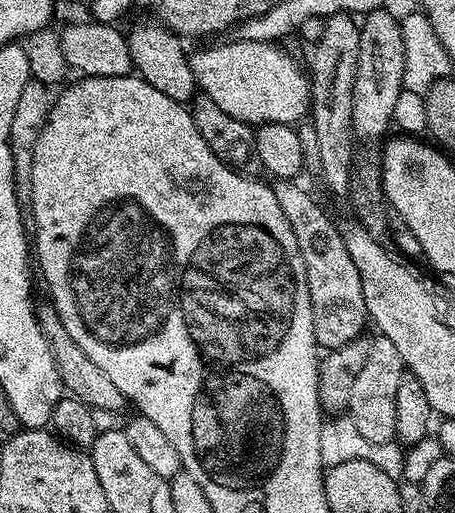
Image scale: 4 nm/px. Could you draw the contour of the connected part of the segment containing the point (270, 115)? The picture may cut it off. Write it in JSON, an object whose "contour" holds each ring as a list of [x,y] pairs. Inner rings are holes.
{"contour":[[[227,39],[223,45],[210,45],[199,53],[189,54],[192,75],[204,96],[212,99],[212,103],[216,103],[216,107],[220,107],[224,115],[232,115],[232,119],[251,127],[268,123],[297,126],[298,120],[301,117],[303,120],[310,112],[310,78],[303,66],[301,69],[284,50],[278,48],[282,47],[269,41],[256,43]]]}

